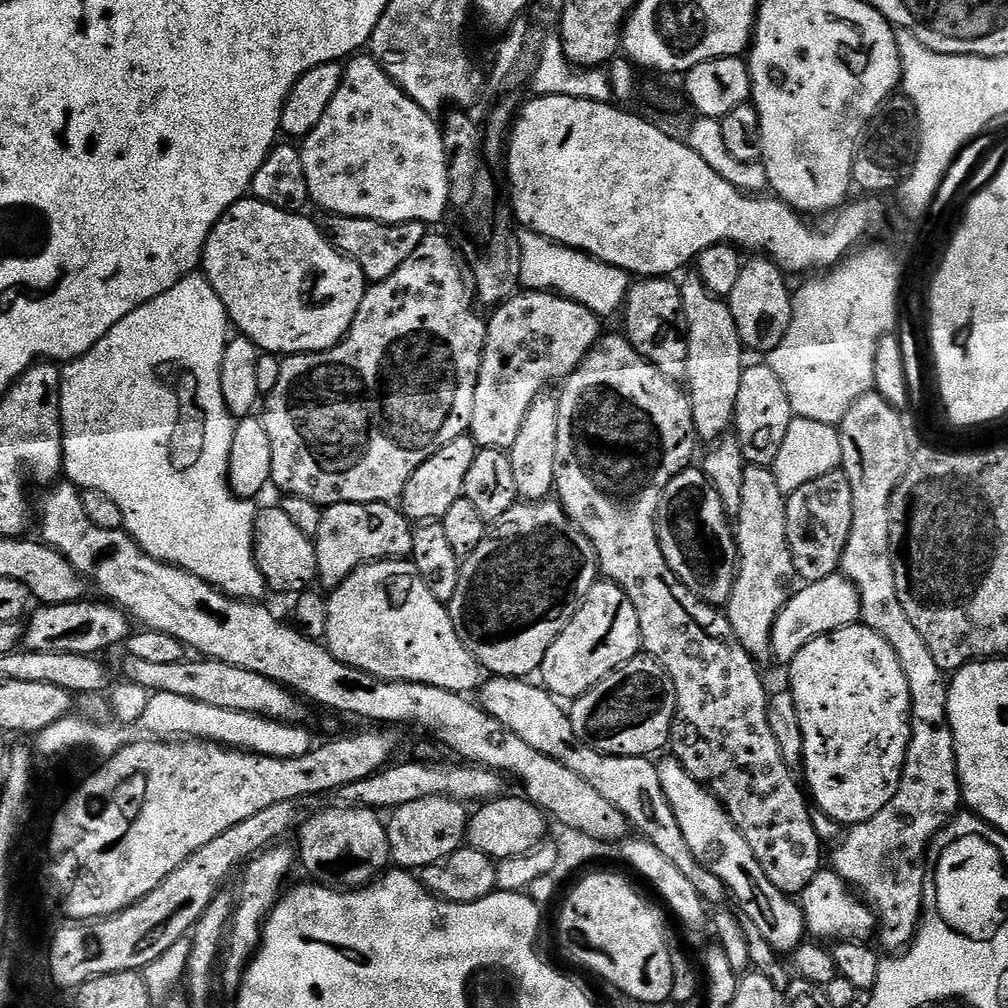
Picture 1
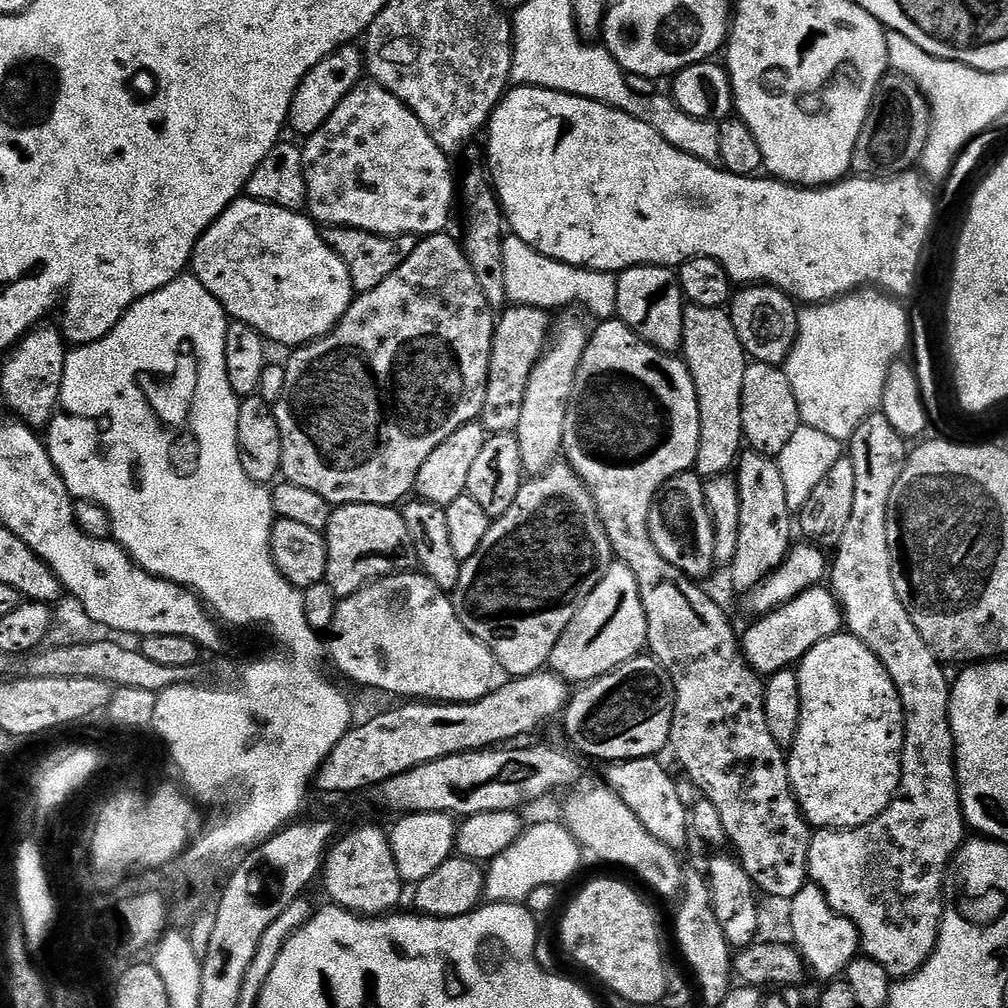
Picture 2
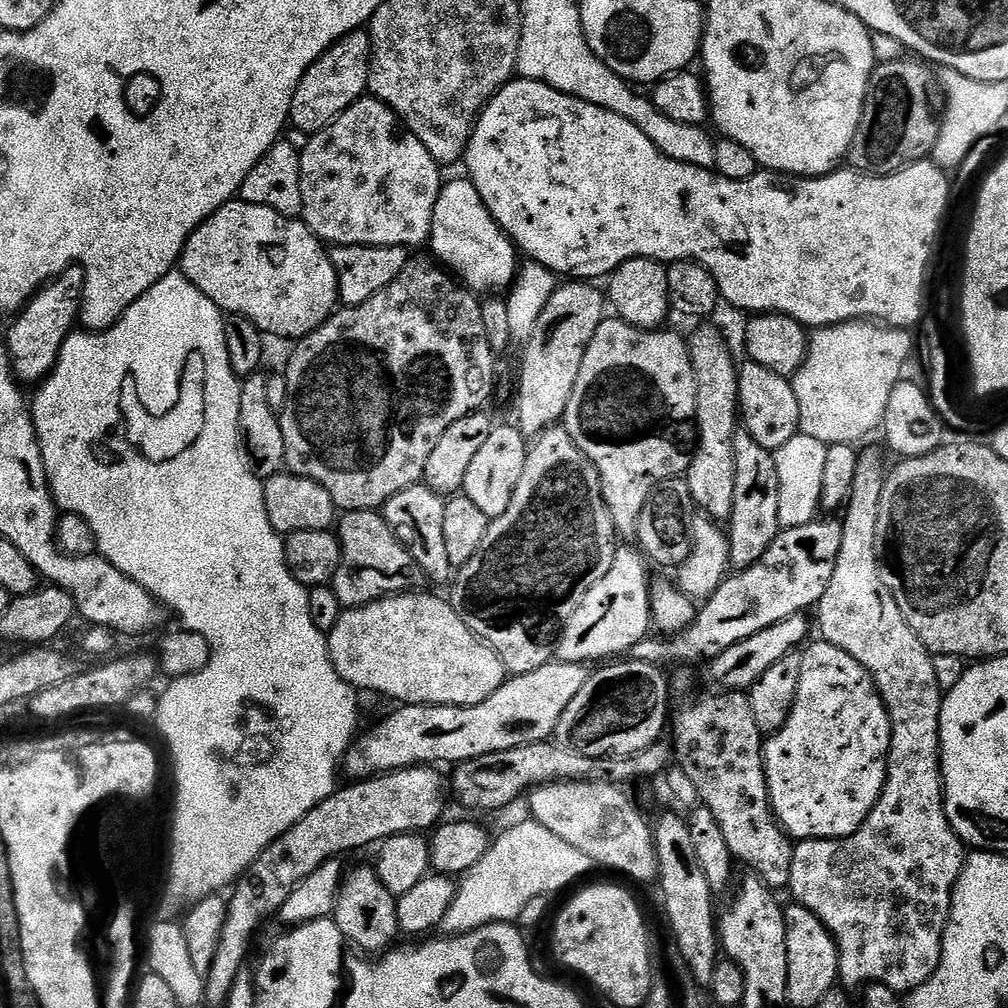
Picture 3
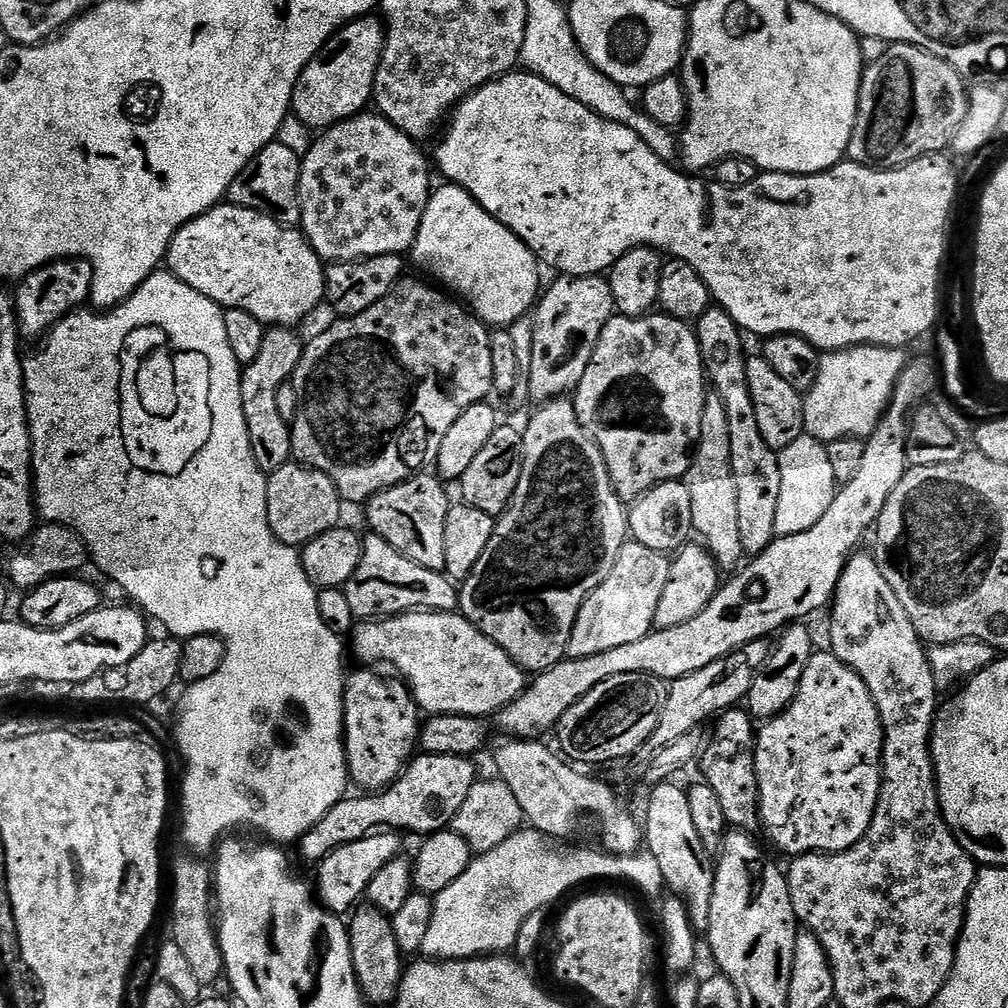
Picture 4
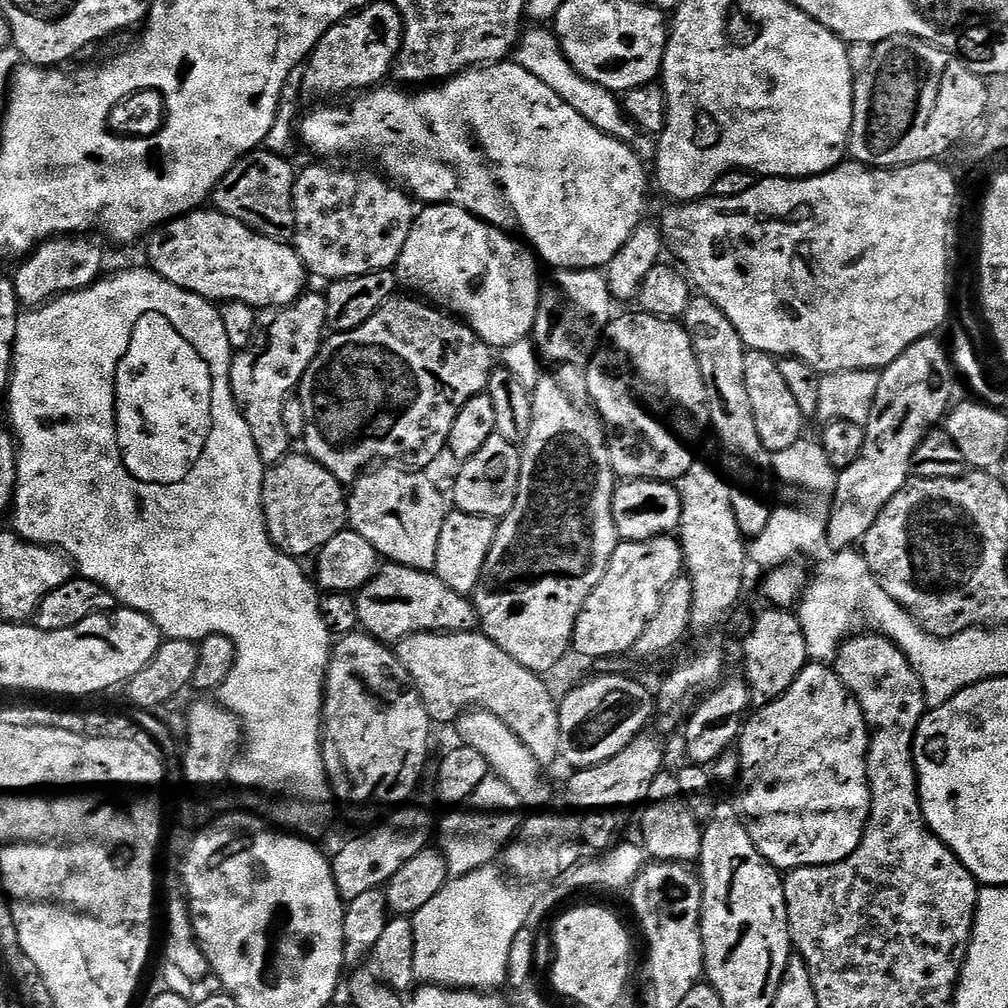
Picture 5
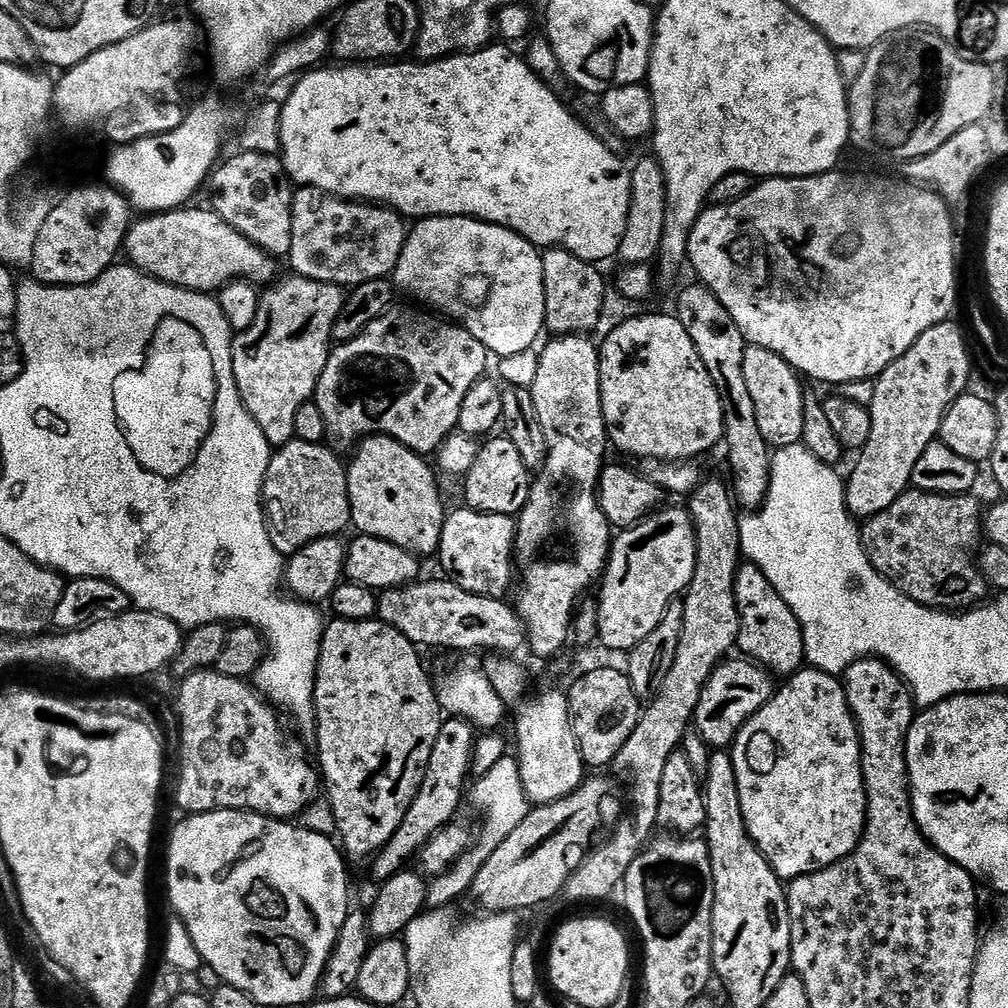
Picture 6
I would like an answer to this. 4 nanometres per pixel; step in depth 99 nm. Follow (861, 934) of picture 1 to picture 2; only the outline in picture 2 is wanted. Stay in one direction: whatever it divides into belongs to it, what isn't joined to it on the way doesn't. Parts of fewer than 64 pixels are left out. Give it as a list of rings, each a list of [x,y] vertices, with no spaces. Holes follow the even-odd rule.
[[[811,882],[798,890],[798,894],[794,894],[787,908],[788,924],[792,927],[791,943],[800,951],[800,957],[808,965],[809,973],[813,977],[817,976],[820,982],[843,977],[850,962],[860,952],[860,935],[854,922],[835,912],[830,902],[826,902],[822,890]]]

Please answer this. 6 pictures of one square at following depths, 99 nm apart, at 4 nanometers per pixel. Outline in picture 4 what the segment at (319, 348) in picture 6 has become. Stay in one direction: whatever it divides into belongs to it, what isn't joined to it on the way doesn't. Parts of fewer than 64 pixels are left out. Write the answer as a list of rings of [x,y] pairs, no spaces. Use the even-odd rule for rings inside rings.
[[[272,326],[265,331],[262,350],[258,358],[243,369],[240,377],[242,386],[242,414],[246,414],[246,426],[252,443],[252,453],[260,471],[270,474],[293,459],[292,430],[289,421],[278,414],[278,386],[289,383],[296,373],[298,362],[304,353],[305,341],[295,336],[288,326]]]

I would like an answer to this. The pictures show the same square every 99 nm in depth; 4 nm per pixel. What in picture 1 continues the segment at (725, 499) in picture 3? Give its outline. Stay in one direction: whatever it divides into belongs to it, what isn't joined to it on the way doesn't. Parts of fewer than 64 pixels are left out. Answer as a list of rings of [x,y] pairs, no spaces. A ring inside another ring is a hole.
[[[689,278],[683,281],[680,284],[680,297],[688,342],[686,391],[688,401],[692,403],[696,435],[701,441],[715,442],[733,427],[738,386],[742,386],[742,374],[746,367],[746,349],[727,303],[721,297],[710,294],[700,280]]]

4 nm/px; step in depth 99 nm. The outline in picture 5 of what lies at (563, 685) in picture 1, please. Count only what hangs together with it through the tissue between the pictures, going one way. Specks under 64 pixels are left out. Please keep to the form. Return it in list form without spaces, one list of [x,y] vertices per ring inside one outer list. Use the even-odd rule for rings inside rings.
[[[675,535],[650,538],[646,542],[625,540],[617,544],[602,582],[590,598],[586,598],[586,606],[582,606],[582,614],[578,614],[572,648],[592,660],[631,653],[638,638],[642,638],[642,630],[646,630],[650,618],[654,618],[664,587],[684,571],[684,551]]]

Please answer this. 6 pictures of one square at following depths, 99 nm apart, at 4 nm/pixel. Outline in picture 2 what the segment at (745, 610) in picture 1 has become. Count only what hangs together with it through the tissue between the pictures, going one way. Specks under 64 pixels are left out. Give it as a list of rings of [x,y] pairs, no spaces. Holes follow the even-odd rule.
[[[751,450],[741,451],[734,475],[740,499],[740,525],[738,546],[730,571],[733,586],[737,588],[737,593],[743,594],[763,582],[788,557],[794,544],[794,509],[786,502],[782,470],[773,457]]]

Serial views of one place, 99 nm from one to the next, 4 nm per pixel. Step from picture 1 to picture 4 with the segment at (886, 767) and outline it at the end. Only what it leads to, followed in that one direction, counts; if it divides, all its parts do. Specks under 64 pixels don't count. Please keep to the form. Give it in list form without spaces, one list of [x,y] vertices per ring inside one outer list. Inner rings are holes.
[[[817,651],[810,658],[798,686],[794,702],[782,715],[767,721],[756,733],[756,777],[760,795],[762,832],[772,839],[776,848],[789,852],[789,857],[805,856],[807,852],[844,852],[866,834],[874,818],[880,797],[884,731],[866,690],[866,682],[858,678],[831,651]]]

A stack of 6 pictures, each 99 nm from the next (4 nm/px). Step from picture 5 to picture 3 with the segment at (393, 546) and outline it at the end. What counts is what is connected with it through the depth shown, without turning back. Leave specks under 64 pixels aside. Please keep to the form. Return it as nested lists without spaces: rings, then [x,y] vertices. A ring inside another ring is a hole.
[[[421,482],[394,494],[394,498],[384,503],[382,509],[382,515],[390,530],[412,555],[414,562],[422,566],[422,570],[433,585],[435,583],[447,585],[454,576],[450,557],[446,554],[446,537],[442,535],[442,514],[445,503],[445,497],[438,495]]]

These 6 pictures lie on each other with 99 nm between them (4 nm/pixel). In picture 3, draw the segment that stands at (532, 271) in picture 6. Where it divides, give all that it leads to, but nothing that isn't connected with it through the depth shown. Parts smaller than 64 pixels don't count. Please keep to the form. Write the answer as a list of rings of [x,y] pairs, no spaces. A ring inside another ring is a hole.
[[[467,178],[452,180],[449,184],[447,181],[441,187],[438,206],[434,206],[431,248],[431,255],[445,269],[455,273],[465,288],[477,294],[503,293],[511,289],[516,279],[518,249],[512,239],[500,229],[490,210],[482,202],[478,190]]]

